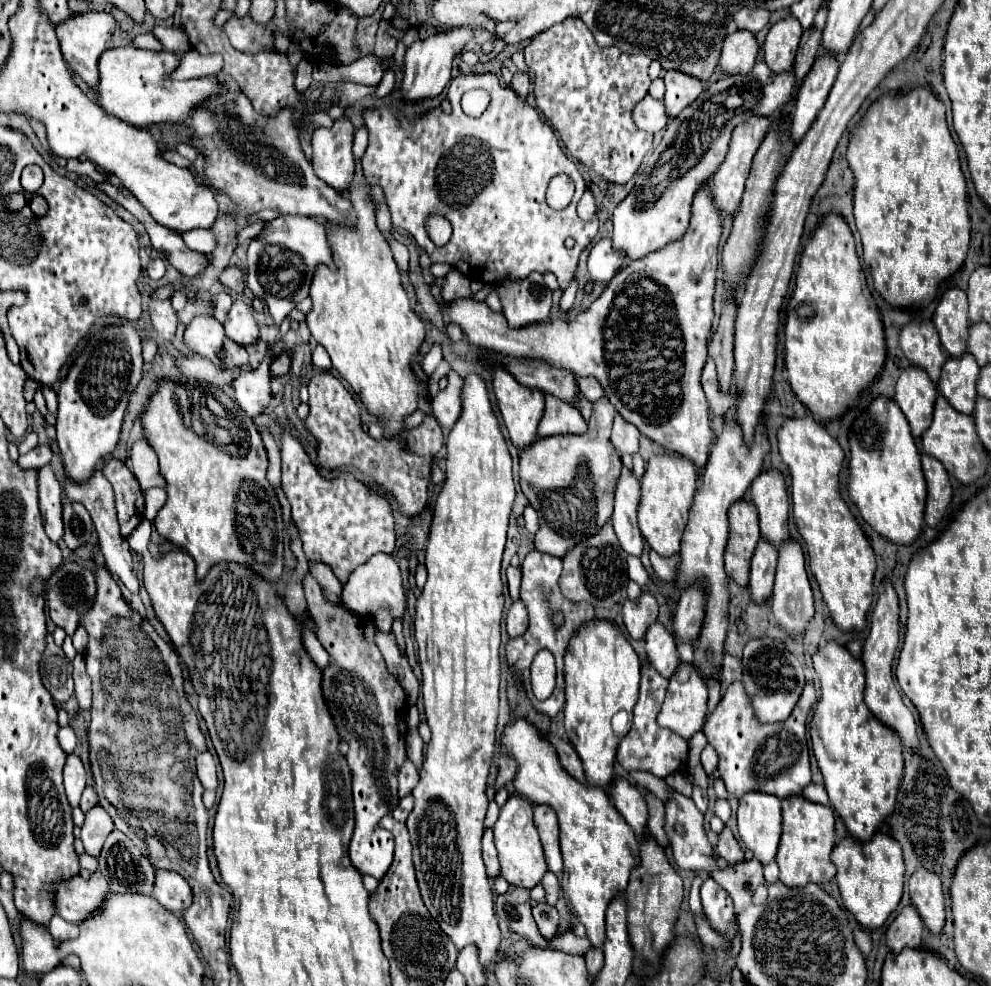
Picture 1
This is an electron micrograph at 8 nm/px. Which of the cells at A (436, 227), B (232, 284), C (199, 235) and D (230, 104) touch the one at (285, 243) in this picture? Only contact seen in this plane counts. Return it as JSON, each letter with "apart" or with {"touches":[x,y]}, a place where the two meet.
{"A":"apart","B":{"touches":[244,279]},"C":"apart","D":{"touches":[304,216]}}

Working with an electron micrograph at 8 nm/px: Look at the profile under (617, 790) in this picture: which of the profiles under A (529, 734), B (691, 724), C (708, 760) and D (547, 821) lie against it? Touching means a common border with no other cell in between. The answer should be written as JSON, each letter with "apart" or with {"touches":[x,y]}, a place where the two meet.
{"A":{"touches":[621,816]},"B":"apart","C":"apart","D":"apart"}

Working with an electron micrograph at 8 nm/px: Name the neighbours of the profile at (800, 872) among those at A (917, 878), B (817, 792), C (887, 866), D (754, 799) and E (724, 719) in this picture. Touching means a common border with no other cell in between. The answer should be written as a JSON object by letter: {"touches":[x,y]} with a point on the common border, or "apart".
{"A":"apart","B":{"touches":[814,801]},"C":{"touches":[832,862]},"D":{"touches":[781,829]},"E":{"touches":[791,795]}}

